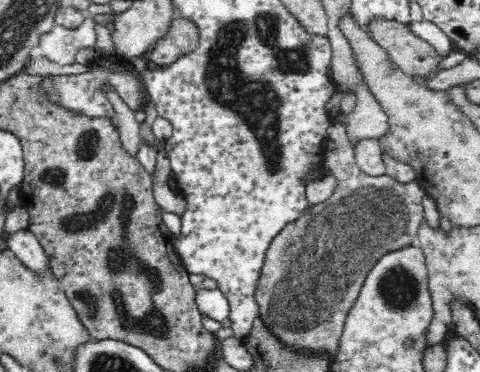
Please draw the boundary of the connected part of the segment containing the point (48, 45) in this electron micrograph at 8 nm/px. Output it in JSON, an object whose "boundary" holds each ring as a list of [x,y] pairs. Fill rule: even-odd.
{"boundary":[[[87,16],[77,29],[63,29],[54,25],[51,33],[41,37],[45,57],[55,65],[77,65],[77,53],[85,47],[94,47],[97,24],[94,18]]]}

